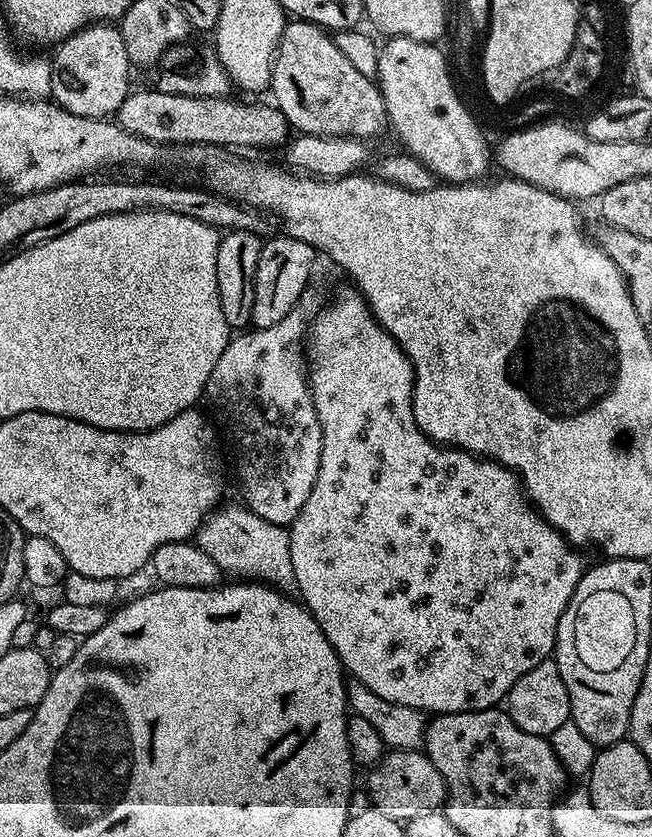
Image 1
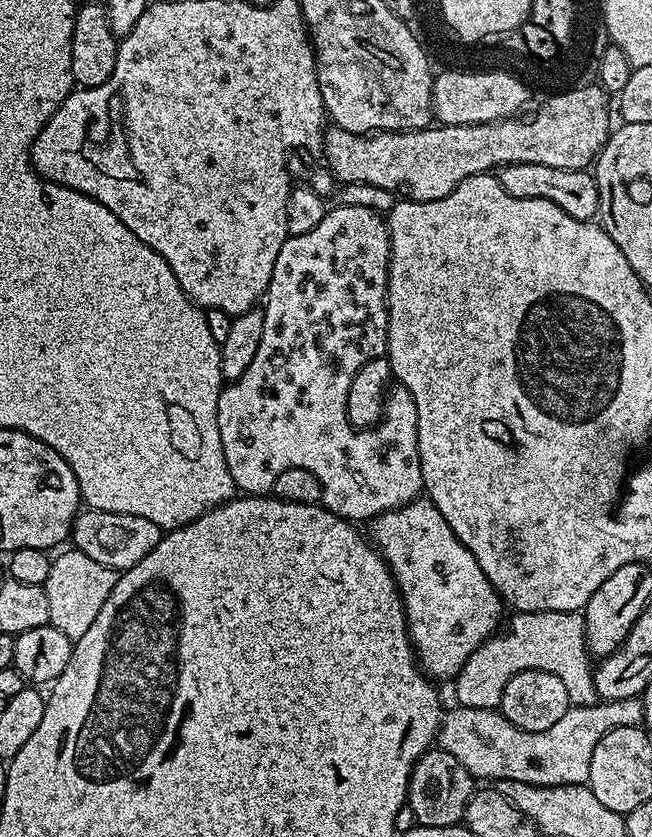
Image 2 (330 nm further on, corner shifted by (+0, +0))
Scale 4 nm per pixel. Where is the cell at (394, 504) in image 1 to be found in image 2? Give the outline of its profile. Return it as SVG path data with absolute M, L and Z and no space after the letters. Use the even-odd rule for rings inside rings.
M417 498L400 508L384 512L371 521L370 527L372 527L371 543L380 553L380 557L388 563L392 577L396 580L396 589L399 590L400 600L404 604L404 617L408 619L408 636L412 639L412 651L416 654L416 662L419 664L421 672L436 682L441 682L440 680L451 681L460 673L462 666L466 666L466 658L470 658L470 654L474 654L474 650L478 650L478 646L483 644L489 636L497 635L498 629L501 627L500 611L505 611L506 608L504 601L496 593L494 586L490 586L486 574L482 574L482 566L478 566L478 562L474 562L474 554L470 554L470 550L466 550L466 546L462 546L462 542L456 537L454 530L450 530L446 518L442 518L442 514L438 514L438 510L432 505L431 500Z

